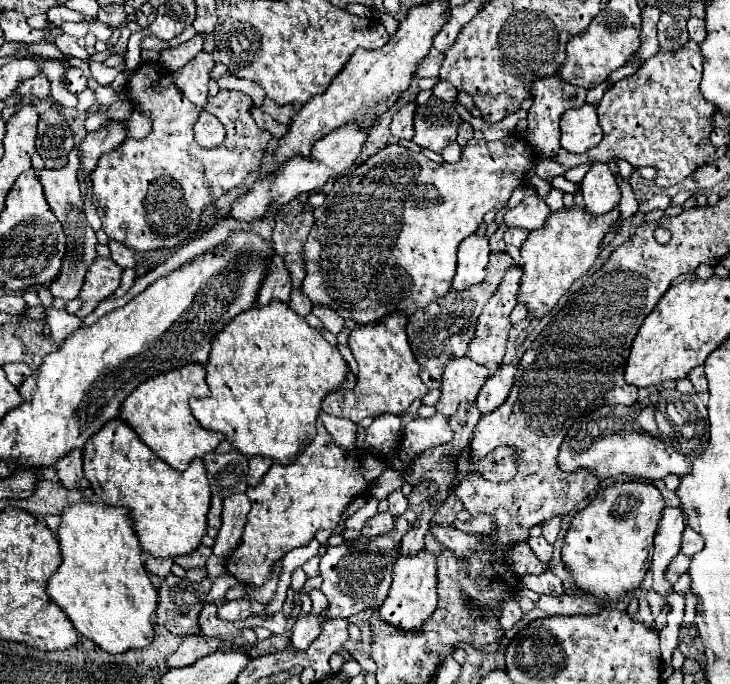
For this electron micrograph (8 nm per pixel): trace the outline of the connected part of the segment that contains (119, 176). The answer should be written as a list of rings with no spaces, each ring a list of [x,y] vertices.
[[[143,62],[129,78],[125,86],[125,98],[151,120],[151,134],[143,140],[127,138],[119,148],[103,154],[99,158],[97,168],[91,172],[93,182],[93,202],[97,206],[97,214],[103,222],[103,230],[111,240],[125,244],[131,250],[159,250],[173,248],[183,244],[197,230],[201,222],[201,214],[209,204],[213,204],[219,196],[239,186],[253,170],[259,168],[267,142],[271,134],[261,130],[249,114],[251,98],[243,92],[235,90],[219,90],[219,94],[211,96],[205,110],[221,120],[227,130],[225,142],[215,150],[203,150],[193,140],[193,124],[199,118],[199,108],[195,108],[175,86],[173,74],[159,62]]]

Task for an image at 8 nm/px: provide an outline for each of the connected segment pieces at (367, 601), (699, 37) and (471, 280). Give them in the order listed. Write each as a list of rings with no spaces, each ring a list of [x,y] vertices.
[[[407,510],[403,516],[394,518],[393,532],[379,538],[359,538],[353,542],[343,542],[341,546],[329,546],[321,556],[321,578],[323,592],[329,600],[327,614],[329,618],[353,616],[365,608],[383,604],[391,586],[391,570],[401,538],[411,530],[417,514]]]
[[[691,18],[687,20],[687,30],[689,30],[689,38],[697,44],[701,44],[707,36],[707,30],[705,30],[705,22],[699,20],[699,18]]]
[[[469,236],[461,242],[457,274],[451,284],[453,292],[467,290],[485,280],[489,252],[489,240],[485,236]]]

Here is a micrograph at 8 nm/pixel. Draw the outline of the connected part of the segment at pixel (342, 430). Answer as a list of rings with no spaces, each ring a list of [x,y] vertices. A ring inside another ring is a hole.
[[[319,412],[319,418],[323,420],[327,432],[333,436],[335,444],[339,444],[343,450],[357,448],[357,424],[355,422],[331,416],[327,412]]]

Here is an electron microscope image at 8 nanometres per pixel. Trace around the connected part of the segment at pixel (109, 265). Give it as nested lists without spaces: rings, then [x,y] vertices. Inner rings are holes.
[[[97,256],[95,262],[91,264],[91,268],[87,270],[87,276],[85,276],[85,282],[81,288],[81,298],[85,300],[85,304],[81,306],[77,316],[85,318],[87,314],[91,314],[95,310],[95,306],[101,300],[105,300],[109,294],[113,294],[121,284],[121,274],[123,274],[123,270],[111,258]]]

